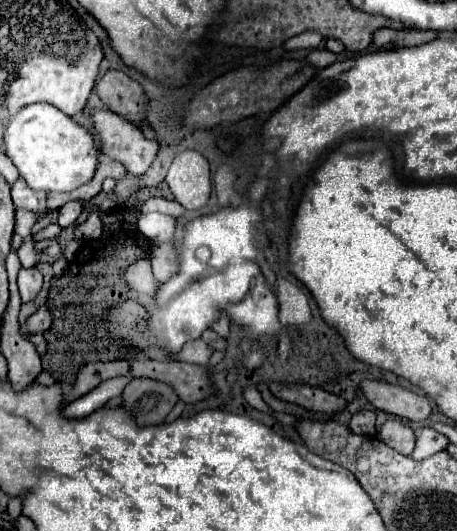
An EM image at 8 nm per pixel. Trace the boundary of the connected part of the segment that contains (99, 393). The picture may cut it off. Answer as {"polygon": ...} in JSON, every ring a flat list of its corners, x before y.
{"polygon":[[114,377,114,379,108,379,108,381,100,383,100,385,98,385,96,389,92,389,90,393,86,393,86,395,82,395,80,399,68,403,66,409,64,409,64,415,66,415,66,417,72,417,72,419,90,415,92,411,96,411,96,409,100,409,104,403,108,403,112,397,118,397,128,381,130,381,128,377]]}

